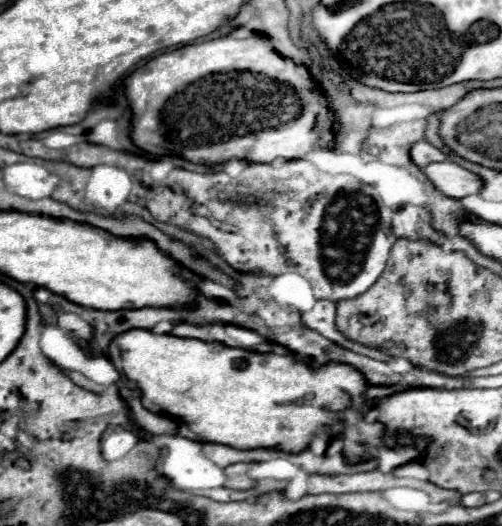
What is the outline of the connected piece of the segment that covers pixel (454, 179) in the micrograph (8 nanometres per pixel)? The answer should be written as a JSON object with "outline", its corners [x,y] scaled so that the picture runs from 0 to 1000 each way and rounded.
{"outline":[[[894,306],[855,310],[839,325],[847,329],[847,337],[863,348],[871,363],[902,378],[914,378],[938,367],[954,367],[958,359],[958,340],[946,329],[926,325],[922,317],[894,310]]]}

